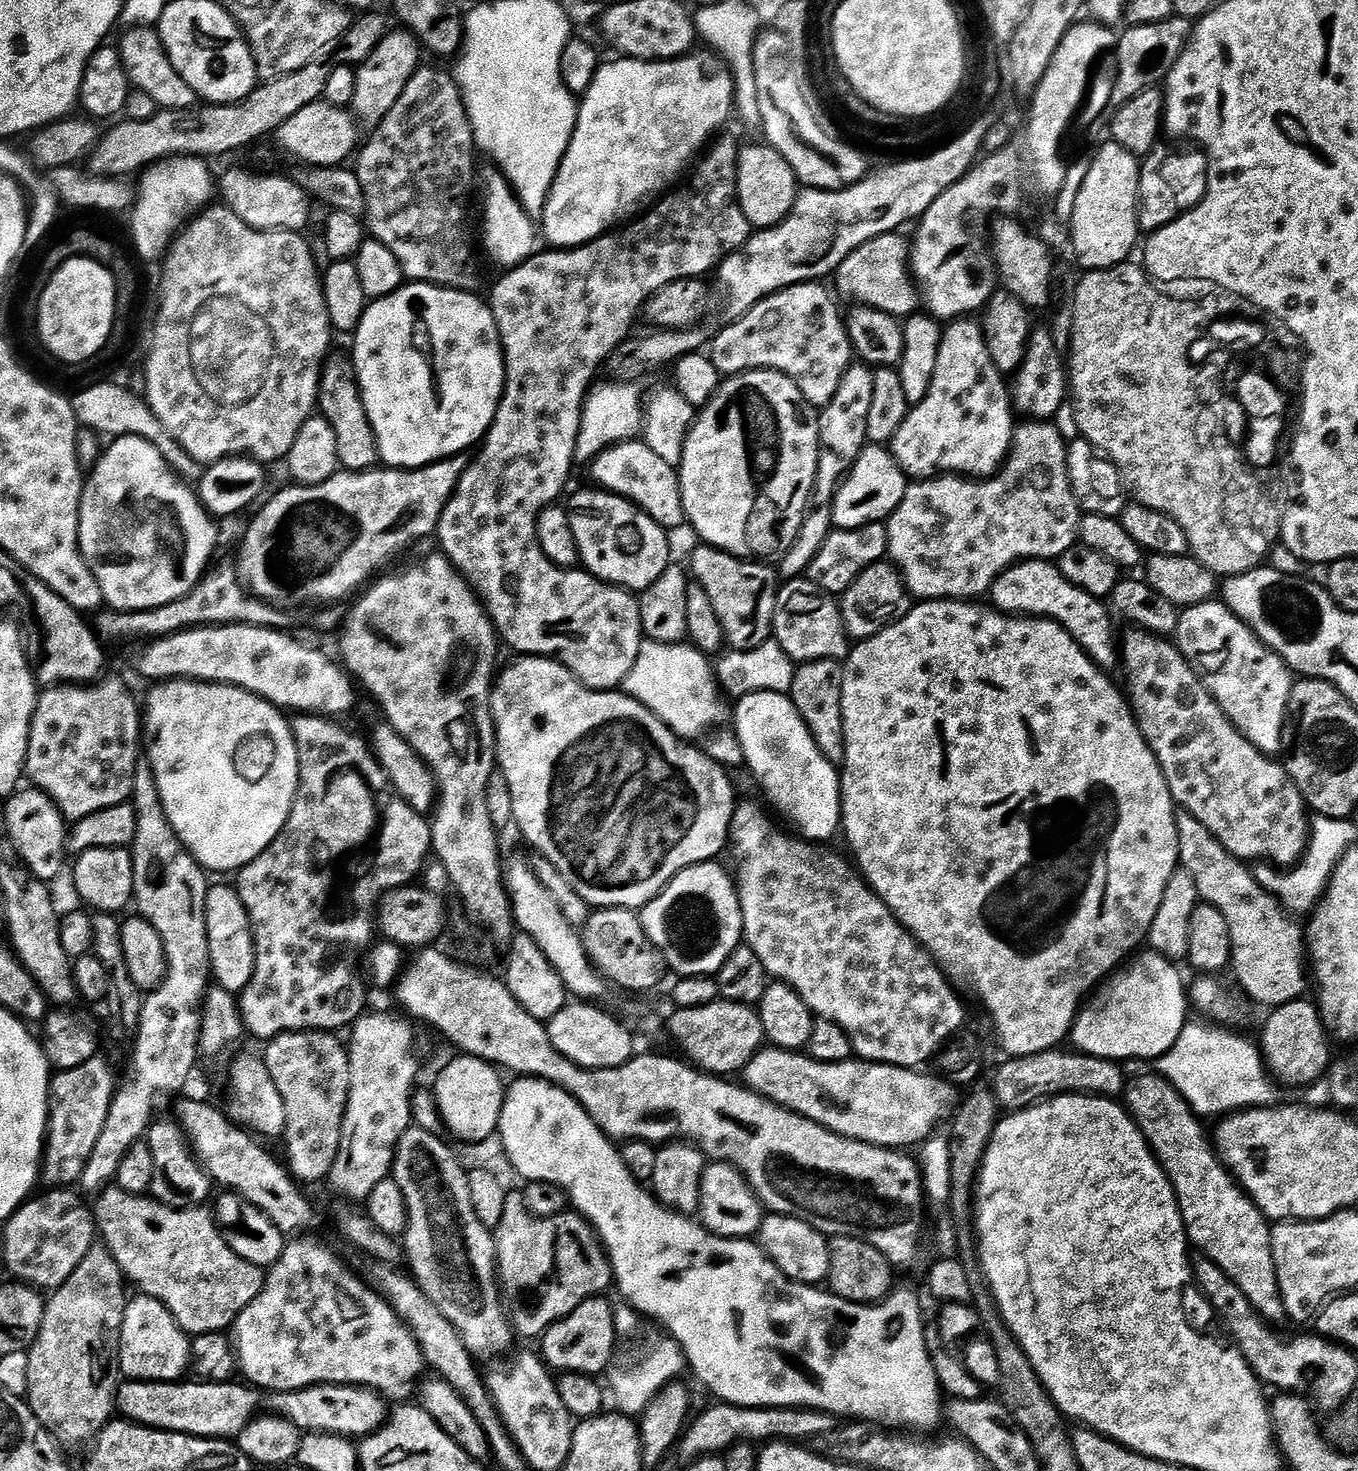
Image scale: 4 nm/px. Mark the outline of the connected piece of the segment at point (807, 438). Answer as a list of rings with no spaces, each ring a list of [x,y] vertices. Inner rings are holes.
[[[759,368],[758,370],[750,370],[746,372],[746,378],[738,378],[742,380],[742,386],[738,388],[744,390],[758,390],[758,398],[764,397],[765,394],[770,394],[772,409],[774,410],[774,418],[780,420],[782,424],[782,440],[784,440],[784,448],[782,448],[782,462],[778,472],[816,472],[818,470],[818,458],[820,457],[820,413],[817,405],[809,404],[808,399],[802,394],[802,390],[798,390],[795,380],[791,380],[786,374],[775,372],[769,368]]]

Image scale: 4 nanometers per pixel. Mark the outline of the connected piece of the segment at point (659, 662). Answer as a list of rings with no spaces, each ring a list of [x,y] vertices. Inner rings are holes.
[[[646,638],[622,690],[658,714],[680,737],[693,739],[694,728],[708,727],[710,714],[722,714],[726,710],[717,673],[708,660],[709,657],[695,645],[660,643]]]

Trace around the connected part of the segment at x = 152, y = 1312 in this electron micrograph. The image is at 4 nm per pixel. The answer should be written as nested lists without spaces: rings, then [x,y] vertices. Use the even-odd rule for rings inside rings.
[[[143,1294],[131,1297],[124,1311],[120,1327],[118,1365],[129,1381],[176,1382],[193,1363],[192,1340],[180,1328],[170,1310],[158,1300]]]

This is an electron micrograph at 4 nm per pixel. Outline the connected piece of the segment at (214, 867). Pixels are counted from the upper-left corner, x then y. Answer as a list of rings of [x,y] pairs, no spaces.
[[[165,680],[157,683],[156,688],[148,696],[148,708],[142,712],[142,736],[146,741],[146,763],[152,768],[154,778],[158,782],[158,794],[162,798],[162,806],[166,810],[166,818],[170,818],[170,826],[178,834],[180,841],[187,846],[194,859],[209,873],[229,872],[245,868],[258,854],[265,852],[278,838],[282,826],[288,821],[292,804],[296,801],[296,791],[300,781],[300,759],[296,745],[296,733],[287,716],[269,700],[263,700],[248,692],[245,688],[236,688],[233,684],[209,683],[202,680]]]

